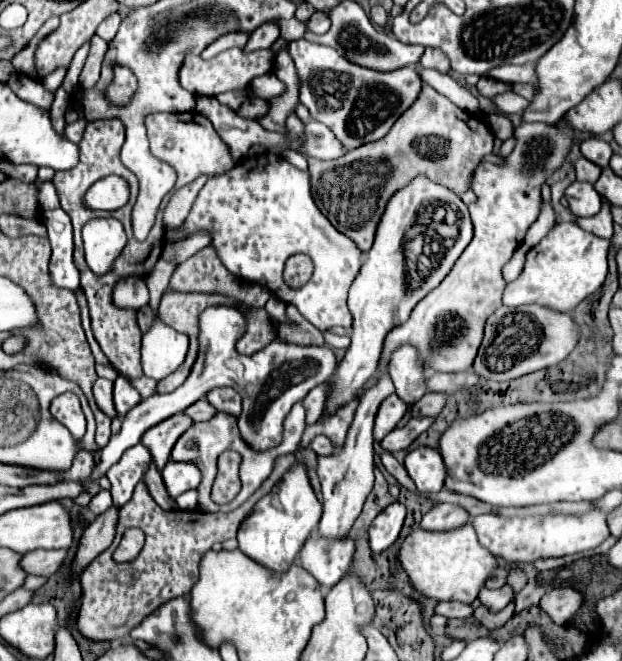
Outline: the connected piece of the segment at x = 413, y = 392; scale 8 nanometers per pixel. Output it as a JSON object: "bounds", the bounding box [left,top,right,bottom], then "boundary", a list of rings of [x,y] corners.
{"bounds":[389,347,427,403],"boundary":[[[399,347],[389,363],[389,375],[395,383],[397,395],[407,403],[419,401],[427,389],[425,389],[425,369],[417,361],[417,351],[413,347]]]}

